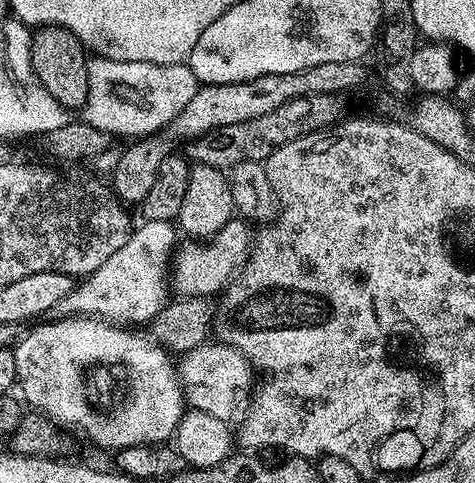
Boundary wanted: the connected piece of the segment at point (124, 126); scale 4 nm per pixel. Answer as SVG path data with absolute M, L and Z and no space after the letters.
M100 58L90 68L90 95L84 103L82 116L112 138L151 136L182 112L186 102L194 98L197 87L196 75L187 63L118 62Z

